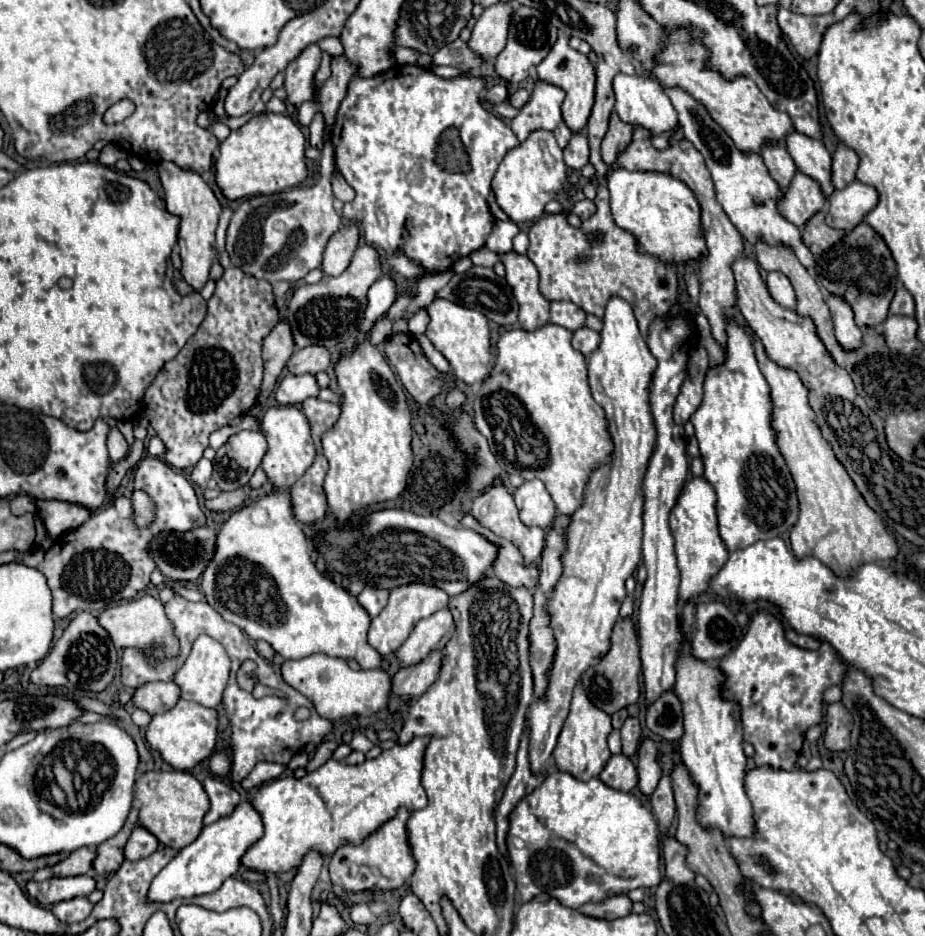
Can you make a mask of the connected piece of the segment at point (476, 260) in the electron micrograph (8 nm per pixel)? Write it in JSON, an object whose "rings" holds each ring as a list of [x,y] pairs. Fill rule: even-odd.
{"rings":[[[481,248],[479,252],[473,252],[469,258],[477,266],[493,268],[497,262],[501,262],[505,266],[505,272],[507,272],[505,280],[513,288],[513,296],[519,302],[519,324],[523,330],[535,330],[535,328],[549,322],[549,300],[545,300],[539,292],[539,274],[537,274],[535,264],[527,258],[527,254],[517,254],[513,250],[499,254],[499,252],[491,252],[489,248]]]}

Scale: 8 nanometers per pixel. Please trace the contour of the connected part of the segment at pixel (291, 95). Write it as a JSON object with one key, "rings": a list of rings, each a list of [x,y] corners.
{"rings":[[[317,44],[307,46],[285,70],[285,90],[287,102],[301,106],[307,100],[313,100],[313,74],[321,64],[321,50]]]}

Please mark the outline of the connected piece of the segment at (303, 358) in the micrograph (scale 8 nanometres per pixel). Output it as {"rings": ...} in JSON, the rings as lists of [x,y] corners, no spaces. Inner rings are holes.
{"rings":[[[307,346],[295,350],[295,354],[289,358],[287,368],[291,374],[317,374],[321,370],[327,370],[331,364],[331,354],[323,346]]]}

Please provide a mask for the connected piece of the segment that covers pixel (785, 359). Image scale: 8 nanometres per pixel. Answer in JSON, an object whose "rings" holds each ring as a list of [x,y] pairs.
{"rings":[[[737,258],[733,262],[733,274],[735,274],[735,290],[737,290],[737,308],[743,314],[747,326],[759,336],[767,356],[775,364],[779,364],[781,368],[791,368],[799,374],[805,388],[809,388],[809,404],[815,412],[815,422],[821,428],[824,439],[829,438],[831,427],[827,424],[825,412],[823,412],[825,402],[843,398],[843,400],[851,400],[853,404],[857,404],[861,398],[855,392],[855,384],[853,384],[851,376],[841,366],[837,370],[831,354],[827,352],[825,344],[819,340],[815,322],[809,316],[799,316],[797,312],[783,308],[781,304],[775,302],[775,298],[771,296],[771,292],[765,286],[765,282],[759,274],[759,266],[753,258]]]}

